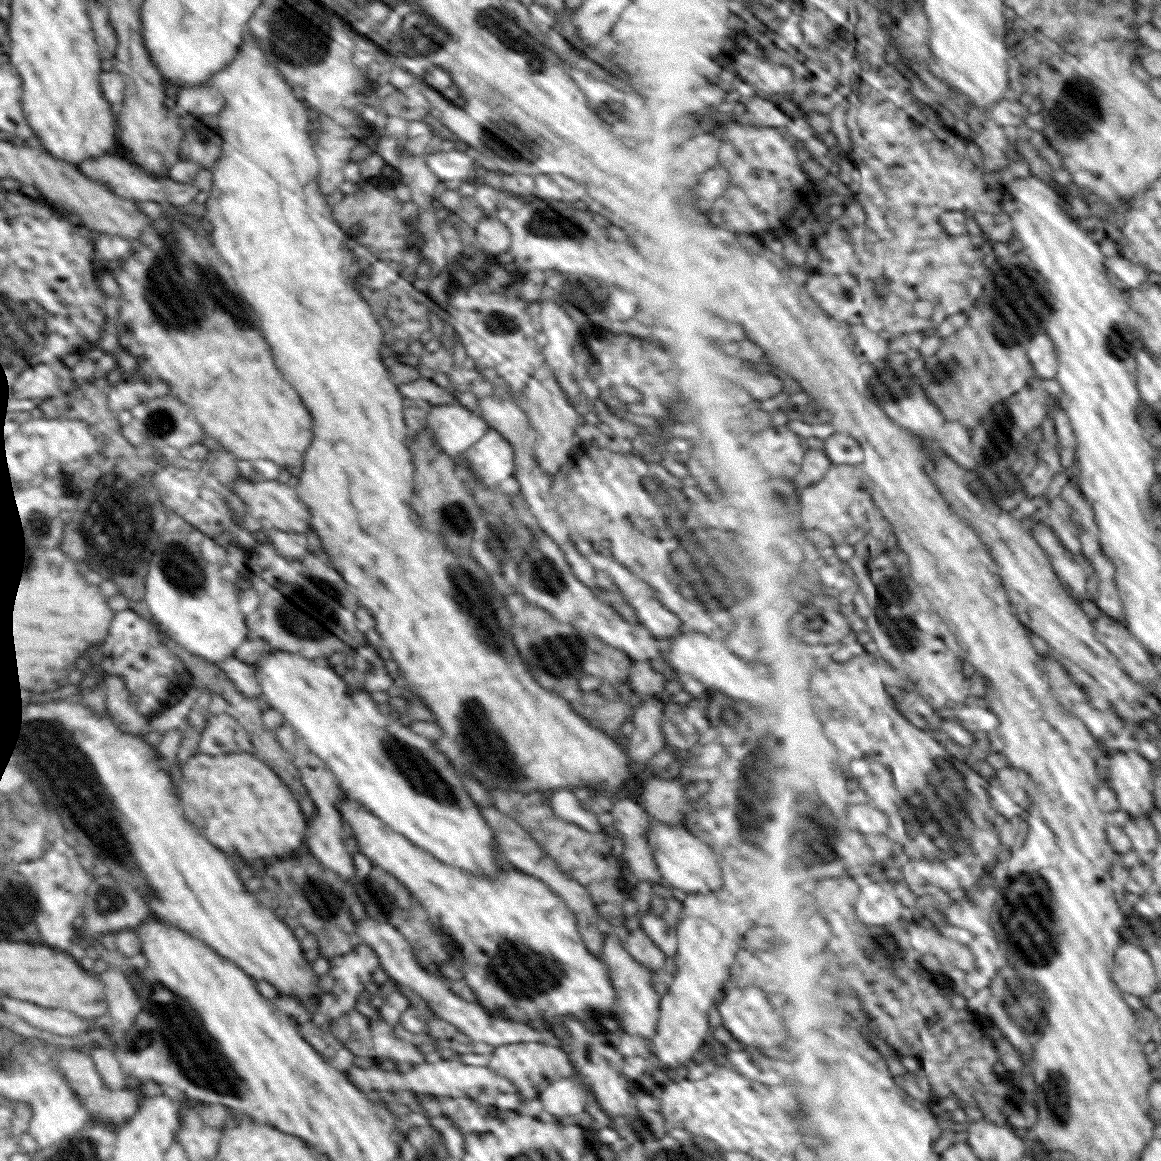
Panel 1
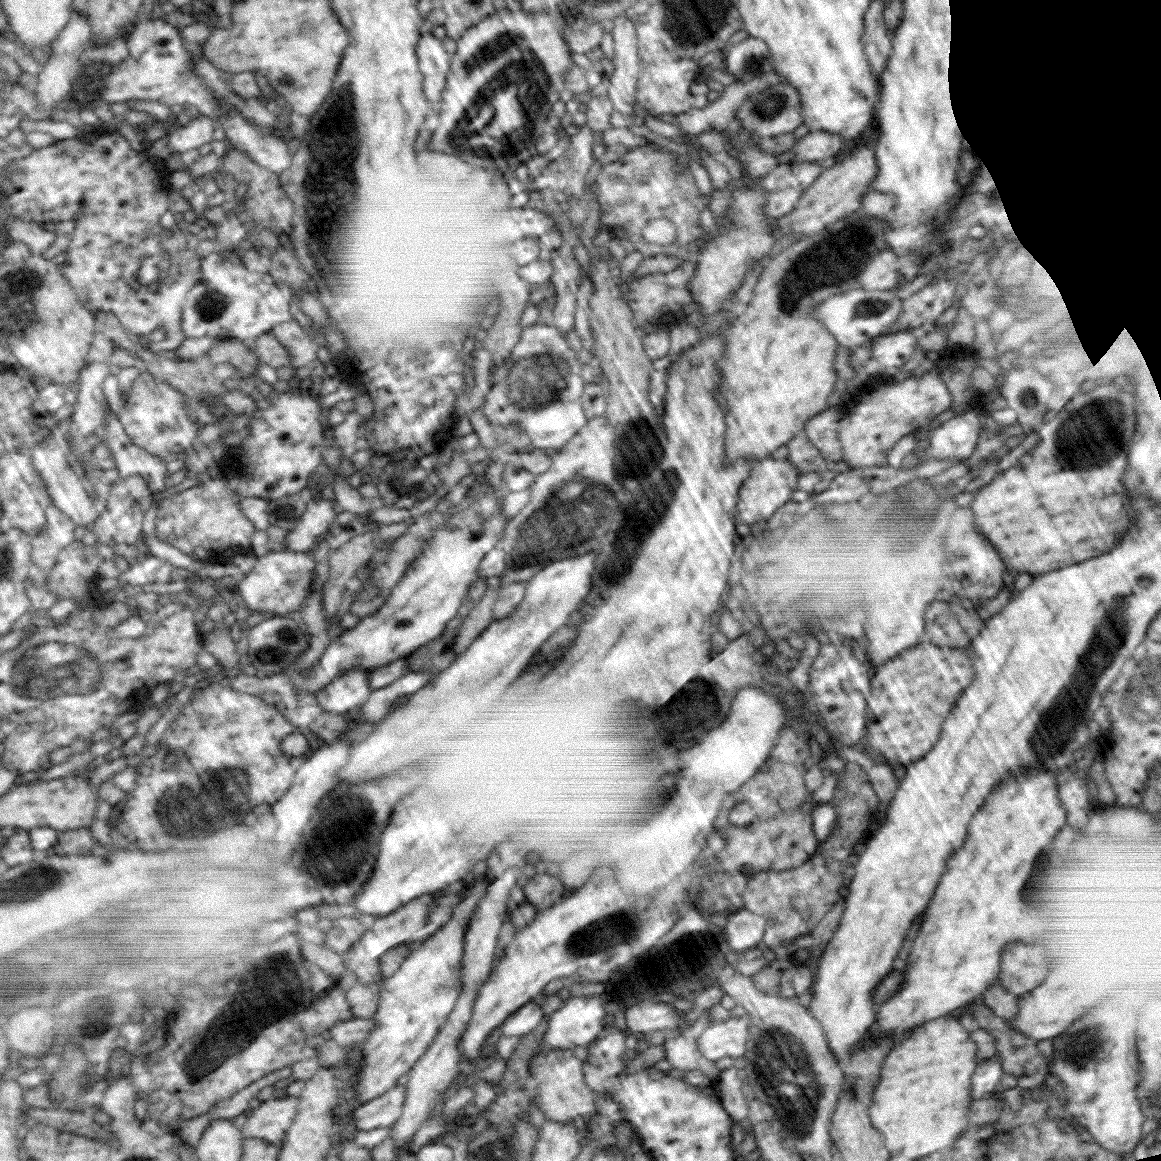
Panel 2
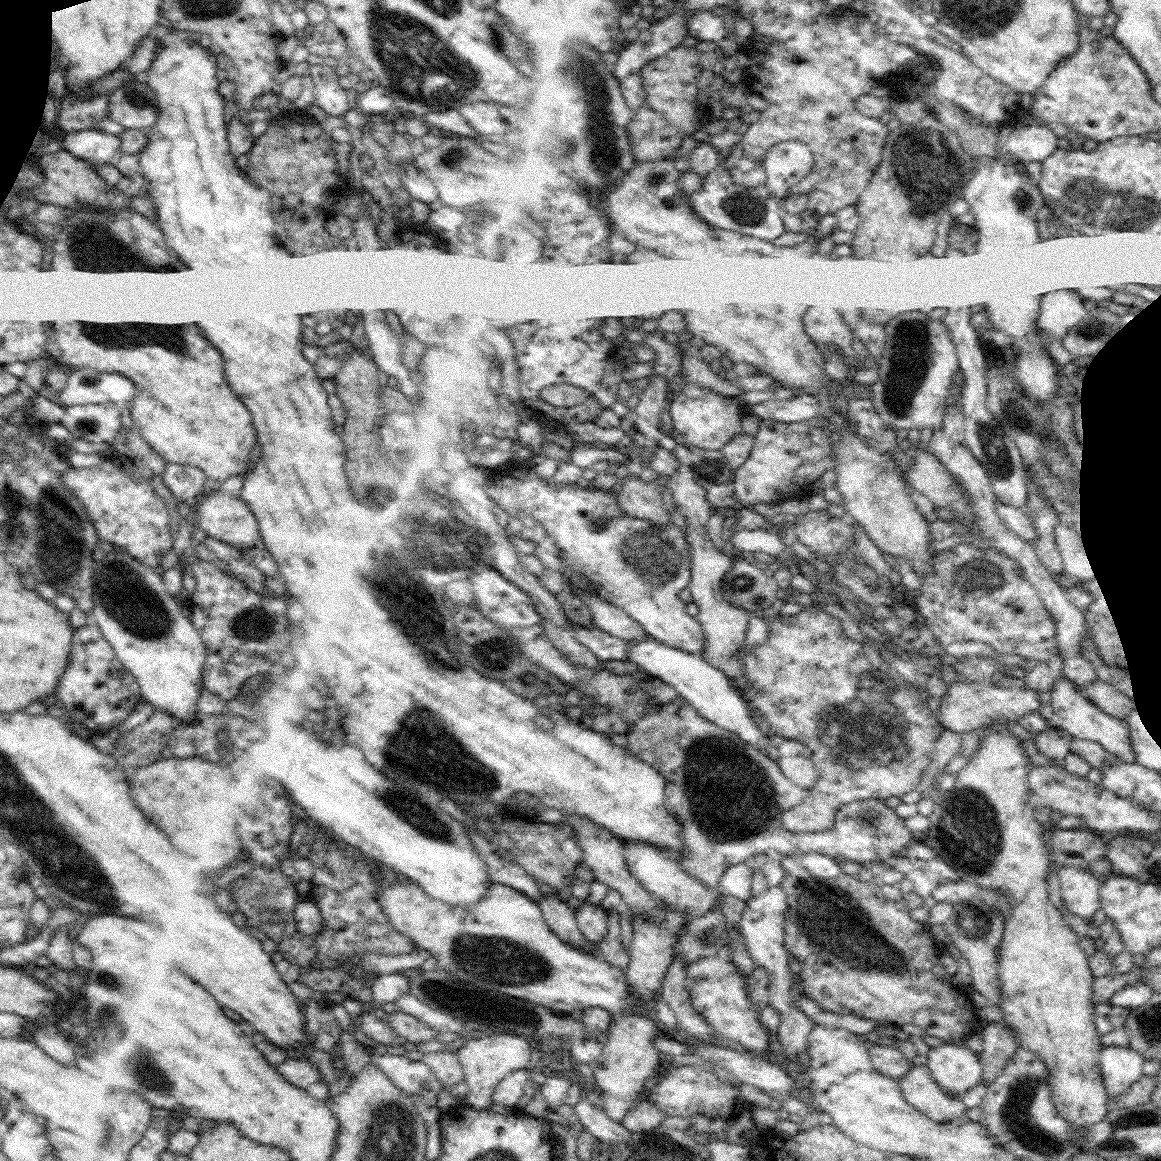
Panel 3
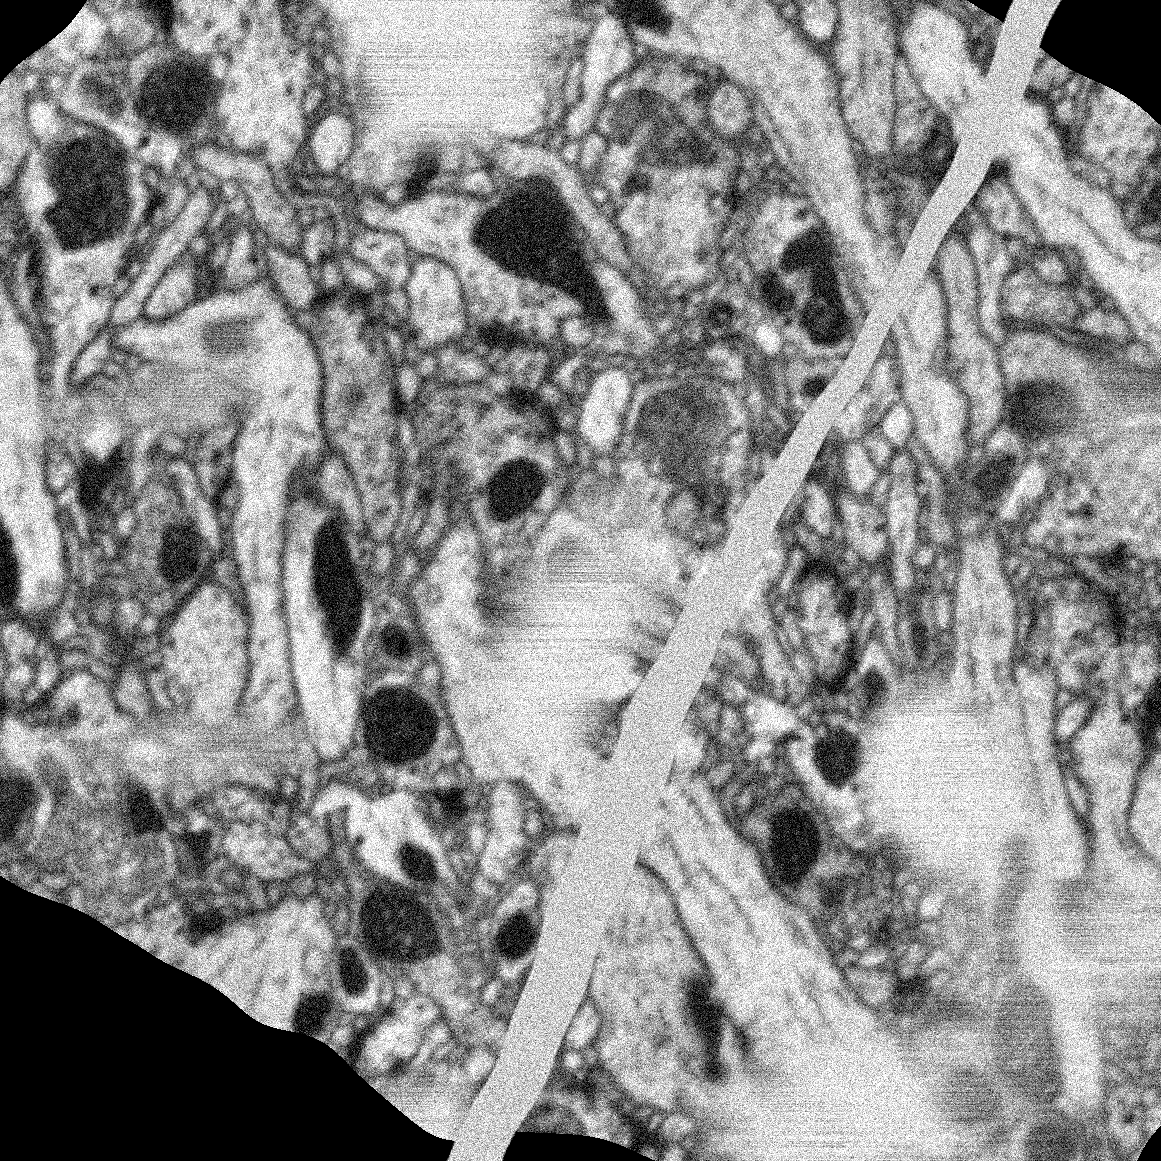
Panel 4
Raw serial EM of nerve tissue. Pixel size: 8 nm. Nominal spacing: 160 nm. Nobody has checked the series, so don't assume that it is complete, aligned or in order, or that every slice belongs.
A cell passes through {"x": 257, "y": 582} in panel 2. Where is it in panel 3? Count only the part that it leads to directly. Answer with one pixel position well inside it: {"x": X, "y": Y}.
{"x": 755, "y": 541}

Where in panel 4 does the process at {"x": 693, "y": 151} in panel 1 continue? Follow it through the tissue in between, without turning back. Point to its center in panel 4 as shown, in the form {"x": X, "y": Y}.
{"x": 1070, "y": 720}

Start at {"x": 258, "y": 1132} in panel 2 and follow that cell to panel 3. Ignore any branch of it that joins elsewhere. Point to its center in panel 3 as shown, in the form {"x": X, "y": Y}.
{"x": 889, "y": 1062}

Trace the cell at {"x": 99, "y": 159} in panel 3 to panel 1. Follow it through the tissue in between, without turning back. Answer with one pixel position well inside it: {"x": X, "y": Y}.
{"x": 116, "y": 175}

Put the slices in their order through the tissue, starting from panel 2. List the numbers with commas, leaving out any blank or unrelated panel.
2, 3, 1, 4

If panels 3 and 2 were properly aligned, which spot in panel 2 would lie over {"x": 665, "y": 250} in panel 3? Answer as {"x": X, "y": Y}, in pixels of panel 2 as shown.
{"x": 293, "y": 337}

